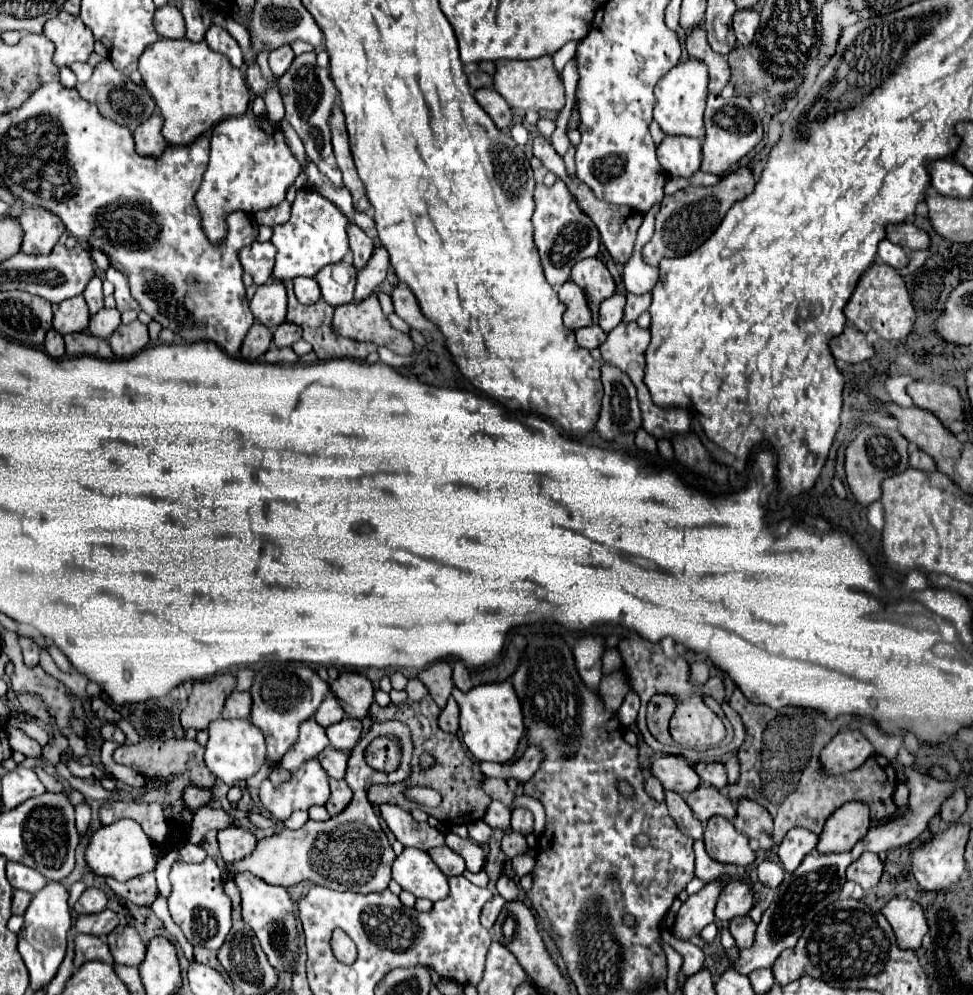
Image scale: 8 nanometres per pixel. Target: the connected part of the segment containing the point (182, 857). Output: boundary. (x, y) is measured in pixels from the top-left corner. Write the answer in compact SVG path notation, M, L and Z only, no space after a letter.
M185 843L181 849L179 849L179 857L177 861L183 861L183 863L201 863L205 859L205 851L199 847L199 845L193 845L193 843Z

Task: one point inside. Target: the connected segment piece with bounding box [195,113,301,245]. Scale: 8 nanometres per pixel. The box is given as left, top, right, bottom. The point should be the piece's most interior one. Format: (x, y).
(250, 168)

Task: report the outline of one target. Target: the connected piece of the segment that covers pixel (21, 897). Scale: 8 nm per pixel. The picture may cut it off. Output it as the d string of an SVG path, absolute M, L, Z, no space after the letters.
M15 891L13 893L13 915L23 915L25 911L27 911L27 907L29 907L29 901L31 901L31 893L27 893L27 891Z

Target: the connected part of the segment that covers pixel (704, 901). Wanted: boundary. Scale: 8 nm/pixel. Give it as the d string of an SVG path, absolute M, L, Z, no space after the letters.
M711 881L707 883L699 893L689 895L689 899L681 905L675 923L671 927L671 933L675 939L685 941L701 933L701 929L709 923L715 921L713 909L717 895L721 893L721 883L723 881Z

